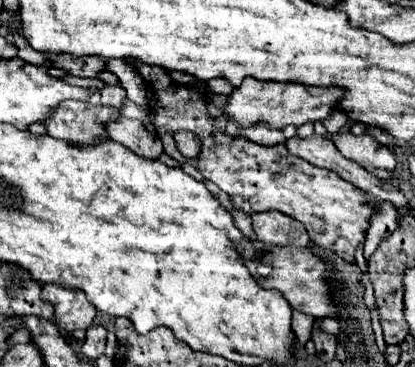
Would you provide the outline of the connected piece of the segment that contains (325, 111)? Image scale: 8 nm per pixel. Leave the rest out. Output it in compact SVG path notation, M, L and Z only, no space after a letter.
M245 77L241 87L237 87L231 97L225 113L239 127L247 129L255 123L265 123L269 129L283 129L287 125L303 125L307 121L323 121L333 111L333 101L341 97L341 89L321 89L321 87L305 87L293 83L277 83L277 81L257 81L253 77Z

